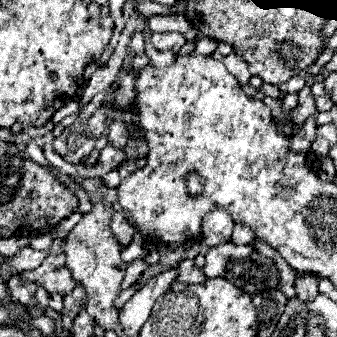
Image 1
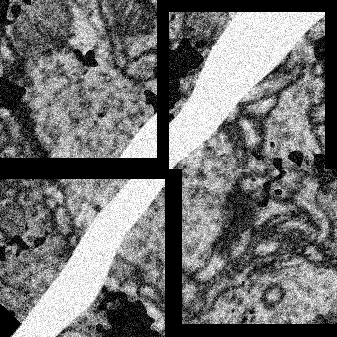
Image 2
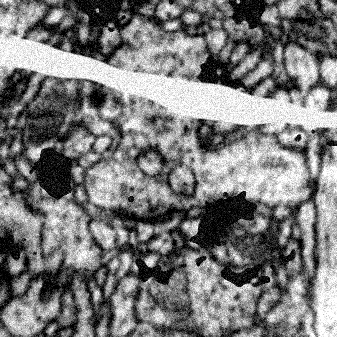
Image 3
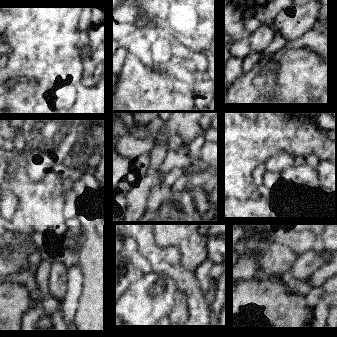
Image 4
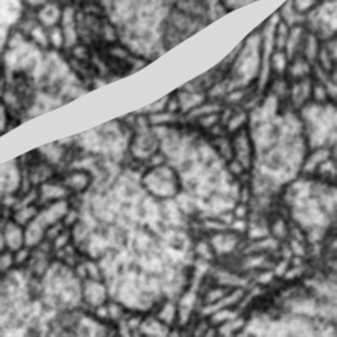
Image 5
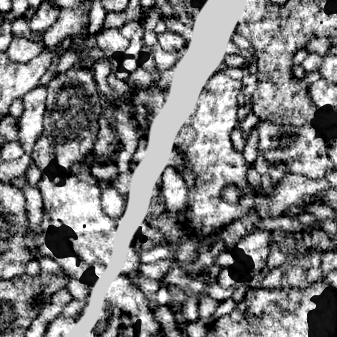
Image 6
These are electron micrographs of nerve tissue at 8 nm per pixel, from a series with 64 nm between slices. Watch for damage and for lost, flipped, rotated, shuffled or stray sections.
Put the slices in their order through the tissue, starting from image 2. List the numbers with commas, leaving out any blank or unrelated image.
2, 1, 5, 3, 4, 6

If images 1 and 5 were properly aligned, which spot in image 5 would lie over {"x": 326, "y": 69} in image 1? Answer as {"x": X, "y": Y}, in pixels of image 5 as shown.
{"x": 4, "y": 268}

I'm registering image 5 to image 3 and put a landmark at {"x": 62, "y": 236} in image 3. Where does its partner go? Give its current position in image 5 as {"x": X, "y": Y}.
{"x": 281, "y": 162}

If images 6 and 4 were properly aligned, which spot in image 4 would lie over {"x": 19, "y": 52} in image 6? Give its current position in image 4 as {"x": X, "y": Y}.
{"x": 121, "y": 151}

